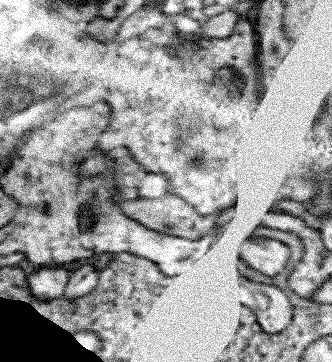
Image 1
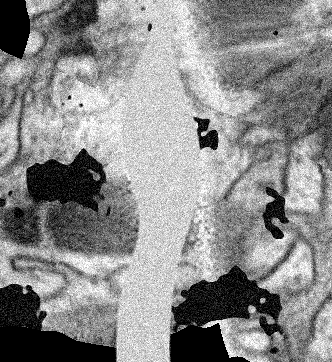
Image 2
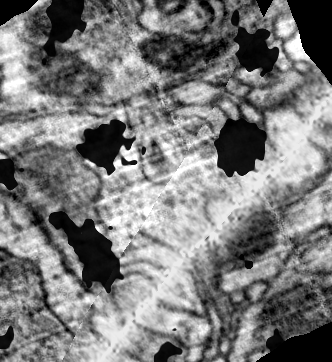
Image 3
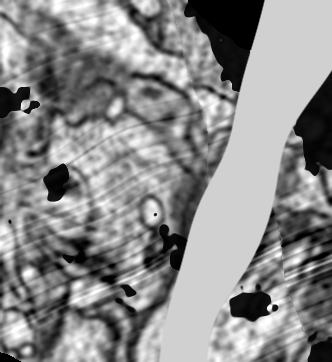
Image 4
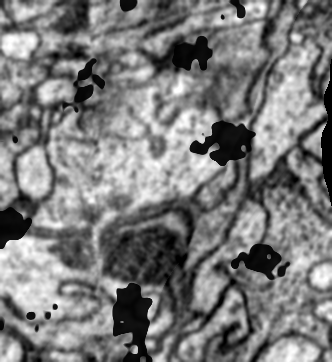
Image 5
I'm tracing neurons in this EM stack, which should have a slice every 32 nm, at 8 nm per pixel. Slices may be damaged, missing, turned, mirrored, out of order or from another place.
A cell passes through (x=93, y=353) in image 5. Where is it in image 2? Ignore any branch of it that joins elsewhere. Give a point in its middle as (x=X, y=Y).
(x=89, y=312)

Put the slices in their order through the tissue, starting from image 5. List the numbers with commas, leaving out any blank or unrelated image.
5, 2, 3, 4, 1

